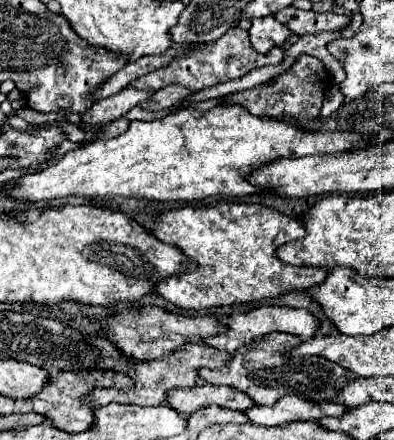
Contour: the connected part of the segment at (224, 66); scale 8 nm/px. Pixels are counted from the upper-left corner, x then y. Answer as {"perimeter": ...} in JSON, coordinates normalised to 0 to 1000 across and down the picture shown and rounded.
{"perimeter":[[[596,61],[586,70],[576,70],[556,93],[541,93],[536,102],[470,102],[475,116],[454,130],[444,130],[429,148],[404,152],[343,184],[332,184],[343,202],[363,202],[363,207],[398,207],[414,193],[464,193],[485,207],[510,207],[510,202],[530,202],[541,193],[556,189],[576,189],[586,180],[607,180],[617,170],[627,170],[632,161],[652,157],[652,152],[673,152],[673,148],[708,148],[718,139],[718,116],[708,107],[693,107],[683,120],[652,120],[642,111],[642,102],[632,98],[632,80],[627,70]]]}

